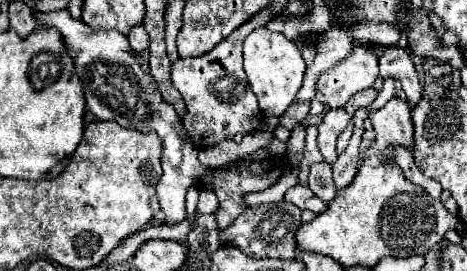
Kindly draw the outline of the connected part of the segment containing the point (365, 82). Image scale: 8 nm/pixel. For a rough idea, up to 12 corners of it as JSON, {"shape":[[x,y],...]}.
{"shape":[[355,44],[347,58],[319,74],[315,90],[333,108],[373,86],[377,56]]}

